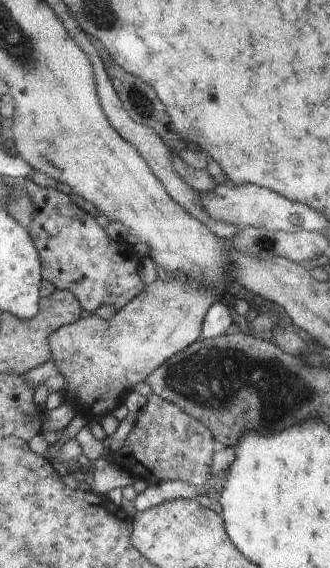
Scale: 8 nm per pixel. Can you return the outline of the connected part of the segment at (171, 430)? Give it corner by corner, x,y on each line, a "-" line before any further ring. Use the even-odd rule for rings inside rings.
152,393
143,408
138,411
137,423
122,446
111,454
109,461
129,471
134,479
140,477
146,479
148,483
182,481
192,486
201,486
210,478
214,440
210,429
203,423
186,414
179,406
173,405
173,402
165,401
164,398

